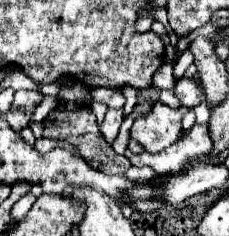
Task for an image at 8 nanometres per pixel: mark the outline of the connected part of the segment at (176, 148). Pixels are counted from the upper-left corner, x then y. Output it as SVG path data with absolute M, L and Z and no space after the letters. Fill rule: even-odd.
M195 124L193 128L183 130L177 142L171 144L167 150L161 150L157 154L149 154L149 152L133 154L127 148L124 155L129 158L133 166L151 166L155 174L161 176L161 174L179 172L191 158L207 154L211 146L213 146L213 140L209 136L209 128Z

